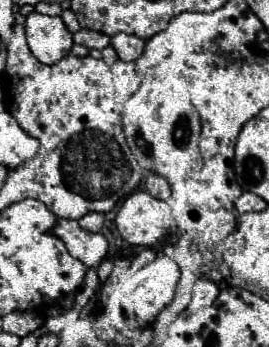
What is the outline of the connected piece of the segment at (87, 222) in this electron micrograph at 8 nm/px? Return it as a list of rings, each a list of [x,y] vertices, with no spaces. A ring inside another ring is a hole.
[[[91,212],[91,214],[85,214],[81,220],[79,220],[79,226],[83,228],[83,230],[87,230],[87,232],[101,232],[101,226],[103,226],[103,216],[101,214],[95,214],[95,212]]]

